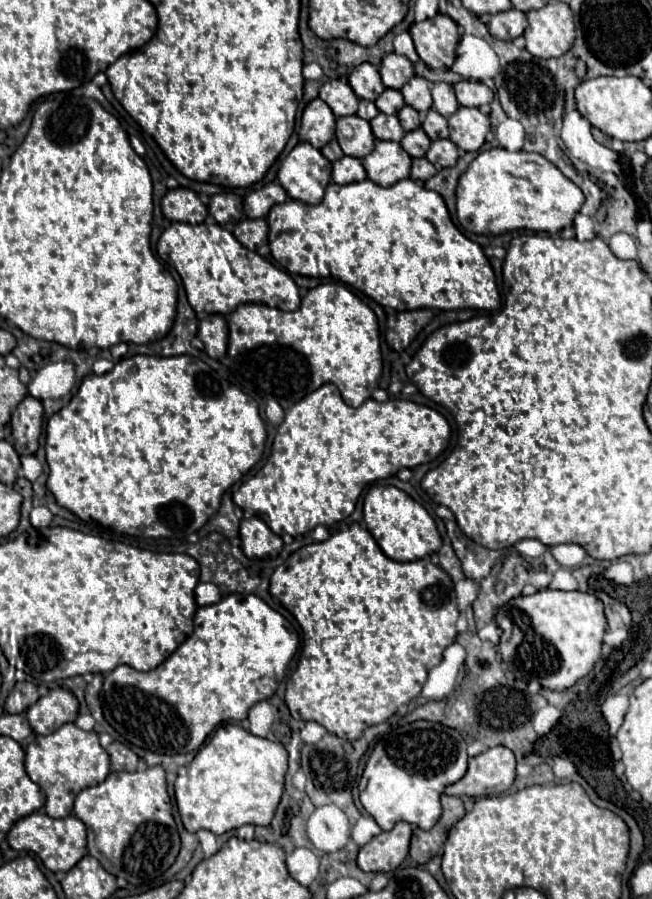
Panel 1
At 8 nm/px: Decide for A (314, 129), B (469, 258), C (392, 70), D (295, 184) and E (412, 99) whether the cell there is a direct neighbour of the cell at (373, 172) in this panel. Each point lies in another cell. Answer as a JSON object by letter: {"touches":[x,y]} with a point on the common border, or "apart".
{"A":"apart","B":{"touches":[386,186]},"C":"apart","D":"apart","E":"apart"}

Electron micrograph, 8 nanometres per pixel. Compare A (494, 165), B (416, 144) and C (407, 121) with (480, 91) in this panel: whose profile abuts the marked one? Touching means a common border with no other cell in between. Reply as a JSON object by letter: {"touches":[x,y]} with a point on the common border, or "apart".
{"A":"apart","B":"apart","C":"apart"}

